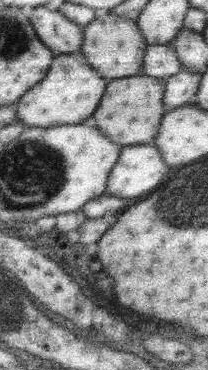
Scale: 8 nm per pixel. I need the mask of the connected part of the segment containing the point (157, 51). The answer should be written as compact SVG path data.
M170 44L147 46L140 74L165 81L182 68L177 52Z

